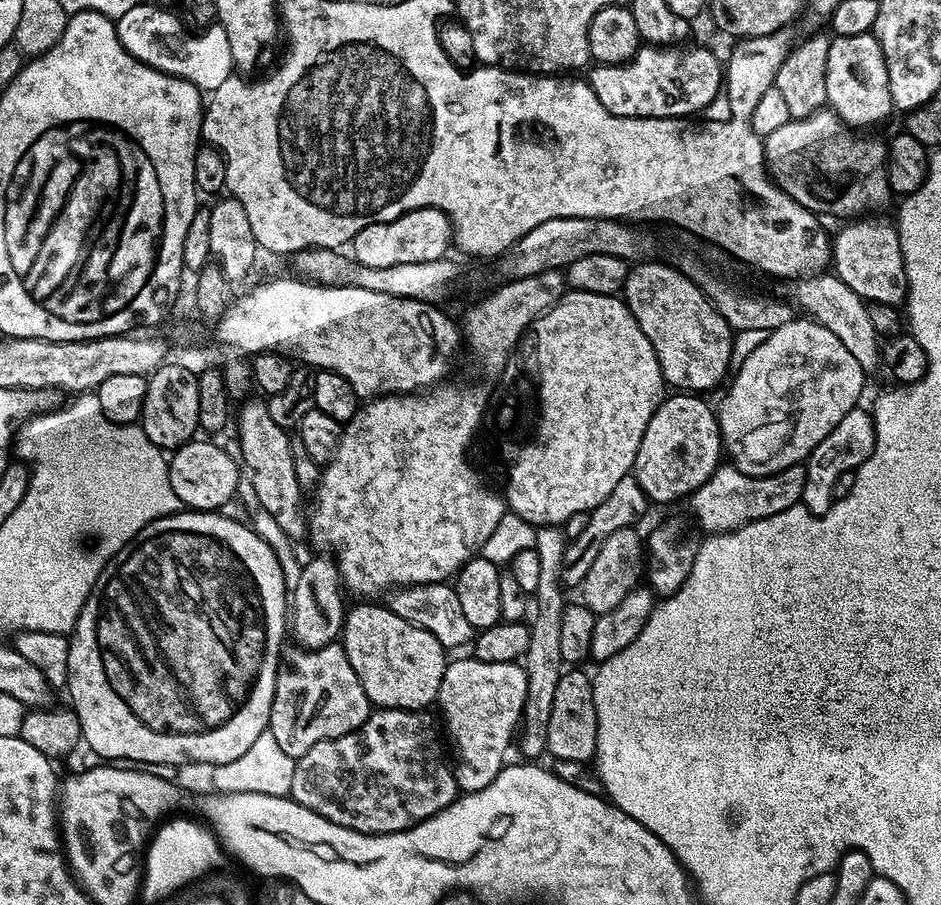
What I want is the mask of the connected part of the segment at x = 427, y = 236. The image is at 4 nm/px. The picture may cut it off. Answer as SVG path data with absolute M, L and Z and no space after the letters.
M419 208L390 222L371 224L350 241L350 256L356 264L370 267L406 266L410 262L434 262L445 259L448 243L454 240L452 223L437 208Z

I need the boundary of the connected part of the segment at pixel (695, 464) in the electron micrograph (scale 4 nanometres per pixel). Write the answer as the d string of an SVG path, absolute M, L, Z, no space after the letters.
M696 394L672 395L661 400L654 410L632 463L631 475L653 505L691 497L722 464L720 424L713 405L711 408L704 401L707 399Z

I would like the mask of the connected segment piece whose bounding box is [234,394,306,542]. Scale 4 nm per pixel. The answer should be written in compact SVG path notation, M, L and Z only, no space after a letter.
M252 394L243 401L240 413L235 413L234 436L240 440L243 467L252 476L258 505L278 522L293 542L306 536L306 512L300 508L302 489L294 474L294 454L290 454L290 435L274 418L270 418L267 399Z

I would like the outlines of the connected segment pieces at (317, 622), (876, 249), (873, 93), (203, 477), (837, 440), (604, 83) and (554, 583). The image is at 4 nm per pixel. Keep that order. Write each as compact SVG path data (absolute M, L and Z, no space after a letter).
M320 554L300 572L296 585L290 588L290 632L296 635L295 643L305 650L324 648L341 635L346 615L345 593L340 583L340 572L335 559Z
M864 218L859 222L841 224L844 225L837 230L836 236L834 232L831 237L831 267L835 276L866 302L903 305L908 294L908 279L900 249L900 233L896 231L895 223L879 224L876 218Z
M871 32L836 36L828 45L826 60L827 107L843 124L853 130L872 130L888 115L893 115L890 98L890 74L878 38Z
M193 438L171 453L168 460L170 486L174 486L174 494L178 494L185 509L202 512L220 510L228 499L232 500L237 495L242 472L219 443L211 444L200 439Z
M864 406L852 408L850 414L846 414L846 418L842 418L842 422L834 426L834 430L830 430L830 434L826 434L826 438L822 438L822 442L818 442L818 446L808 455L808 473L802 501L804 507L810 509L815 516L825 516L832 508L837 495L836 483L847 472L848 475L855 473L856 469L862 466L862 462L870 458L875 445L876 424L872 421L871 411Z
M641 46L624 64L596 64L587 73L588 84L598 94L598 102L615 116L634 118L692 118L703 108L708 108L719 97L724 82L722 60L708 48L688 48L689 46Z
M543 525L536 531L535 549L539 554L542 574L538 578L538 590L534 593L534 611L530 616L528 631L530 646L522 657L522 667L528 679L528 689L524 703L522 731L518 736L518 748L520 744L520 752L524 755L521 757L524 758L540 758L536 757L540 755L543 757L548 743L546 730L550 722L550 709L554 703L554 690L558 686L558 678L562 671L558 641L562 639L562 614L566 607L566 599L564 600L565 589L560 583L560 571L564 565L567 541L563 529L555 525Z

